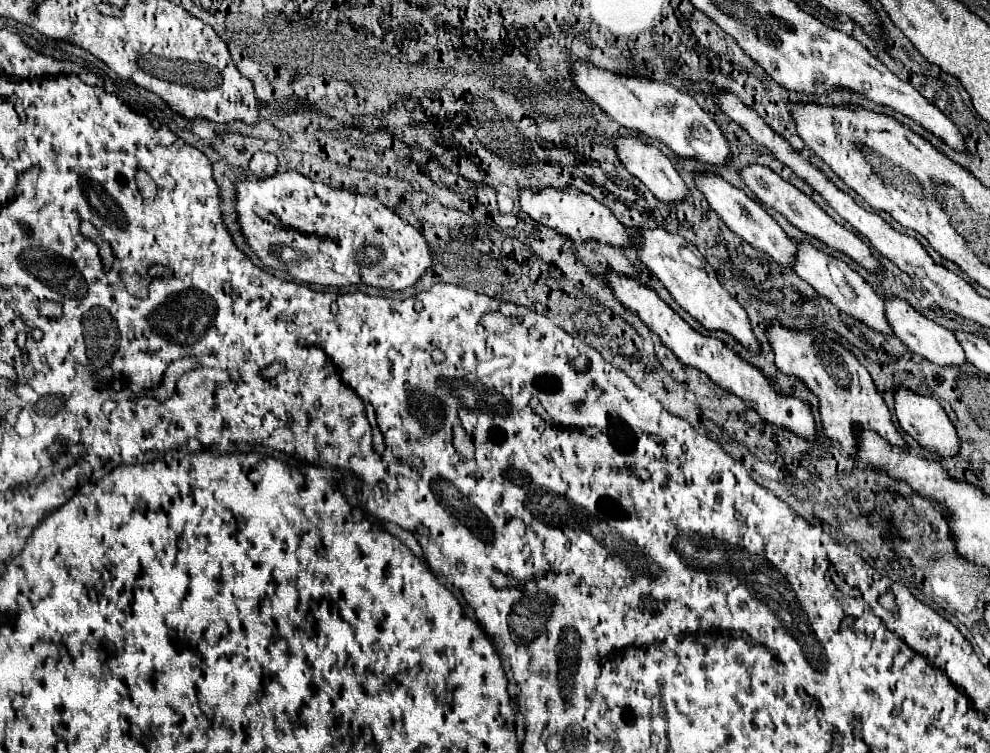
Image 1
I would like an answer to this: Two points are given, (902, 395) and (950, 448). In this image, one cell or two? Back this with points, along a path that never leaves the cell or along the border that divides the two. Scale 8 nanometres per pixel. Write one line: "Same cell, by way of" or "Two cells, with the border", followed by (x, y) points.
Same cell, by way of (928, 420)

